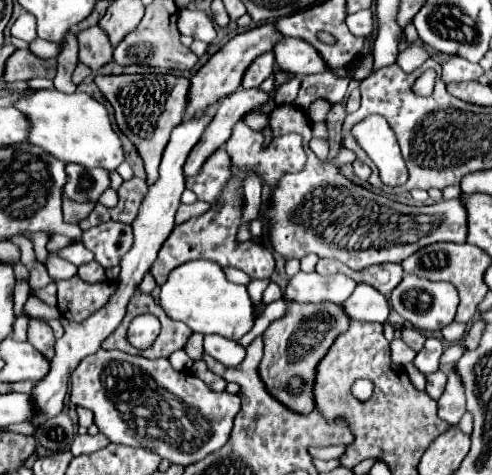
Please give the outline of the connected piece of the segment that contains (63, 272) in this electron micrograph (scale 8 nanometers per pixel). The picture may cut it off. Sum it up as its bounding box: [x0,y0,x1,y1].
[47,255,77,281]

